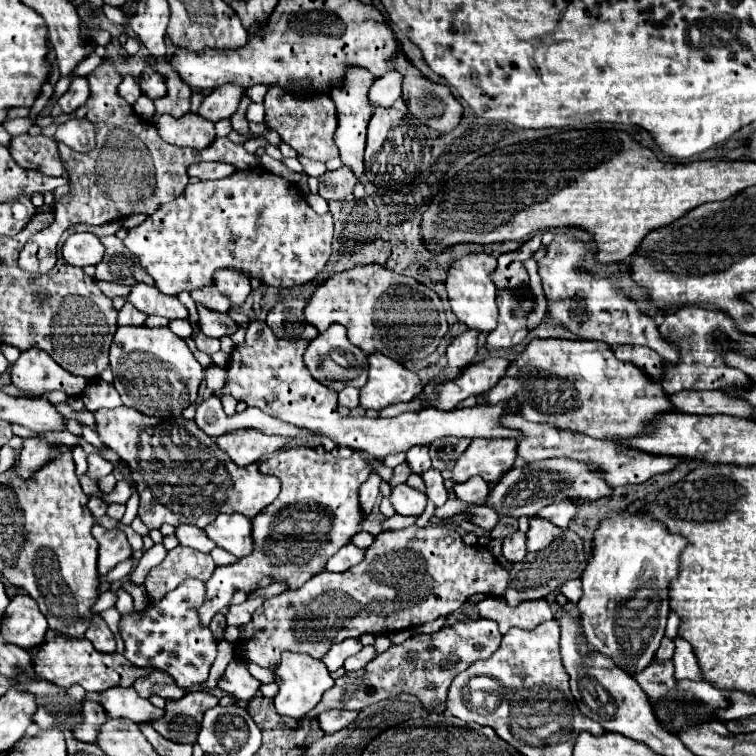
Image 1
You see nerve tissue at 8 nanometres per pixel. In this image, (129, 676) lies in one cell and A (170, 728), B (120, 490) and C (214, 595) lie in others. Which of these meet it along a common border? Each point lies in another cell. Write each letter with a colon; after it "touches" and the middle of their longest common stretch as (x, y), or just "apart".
A: apart
B: apart
C: apart

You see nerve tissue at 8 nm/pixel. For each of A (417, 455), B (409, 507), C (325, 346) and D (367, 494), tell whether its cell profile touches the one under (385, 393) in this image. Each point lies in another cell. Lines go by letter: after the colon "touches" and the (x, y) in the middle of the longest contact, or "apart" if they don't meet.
A: apart
B: apart
C: touches (367, 371)
D: apart

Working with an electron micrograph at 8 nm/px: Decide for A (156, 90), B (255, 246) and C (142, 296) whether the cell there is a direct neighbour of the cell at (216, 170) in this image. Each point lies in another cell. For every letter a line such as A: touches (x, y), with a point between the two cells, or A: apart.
A: apart
B: touches (220, 178)
C: apart

